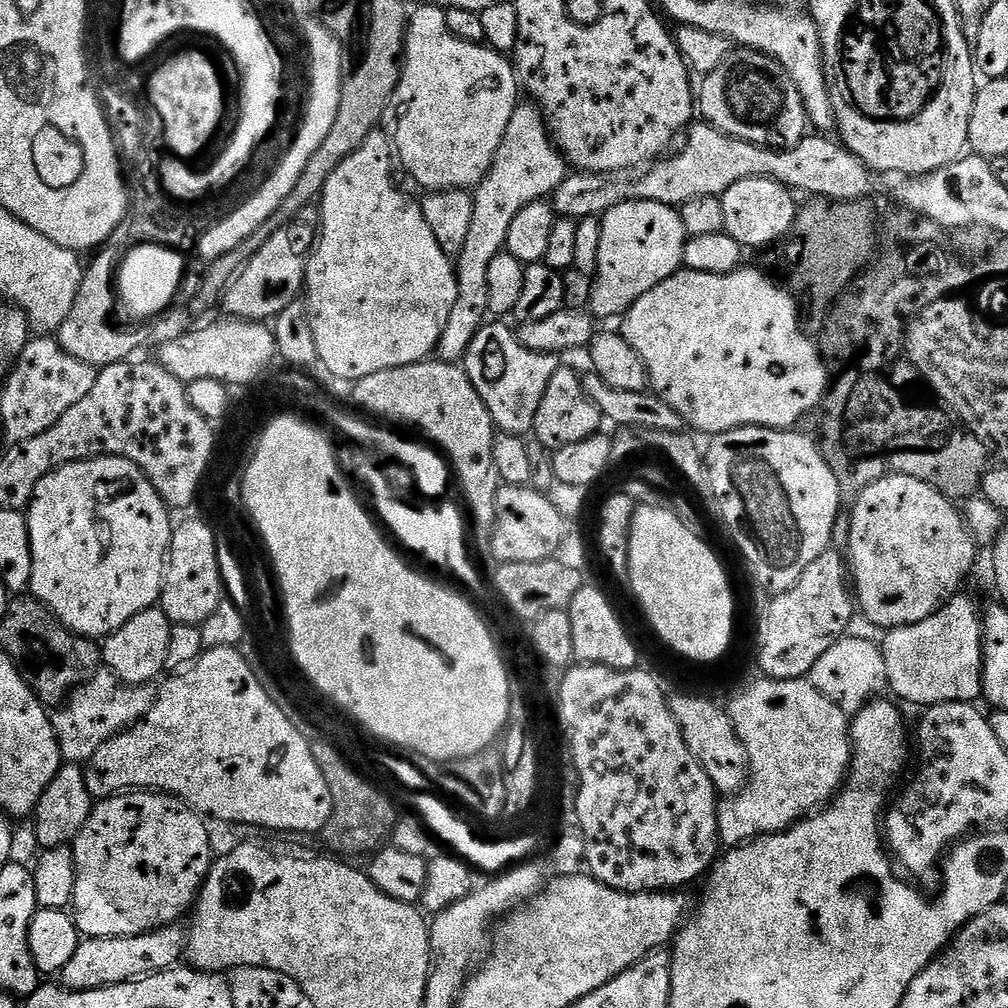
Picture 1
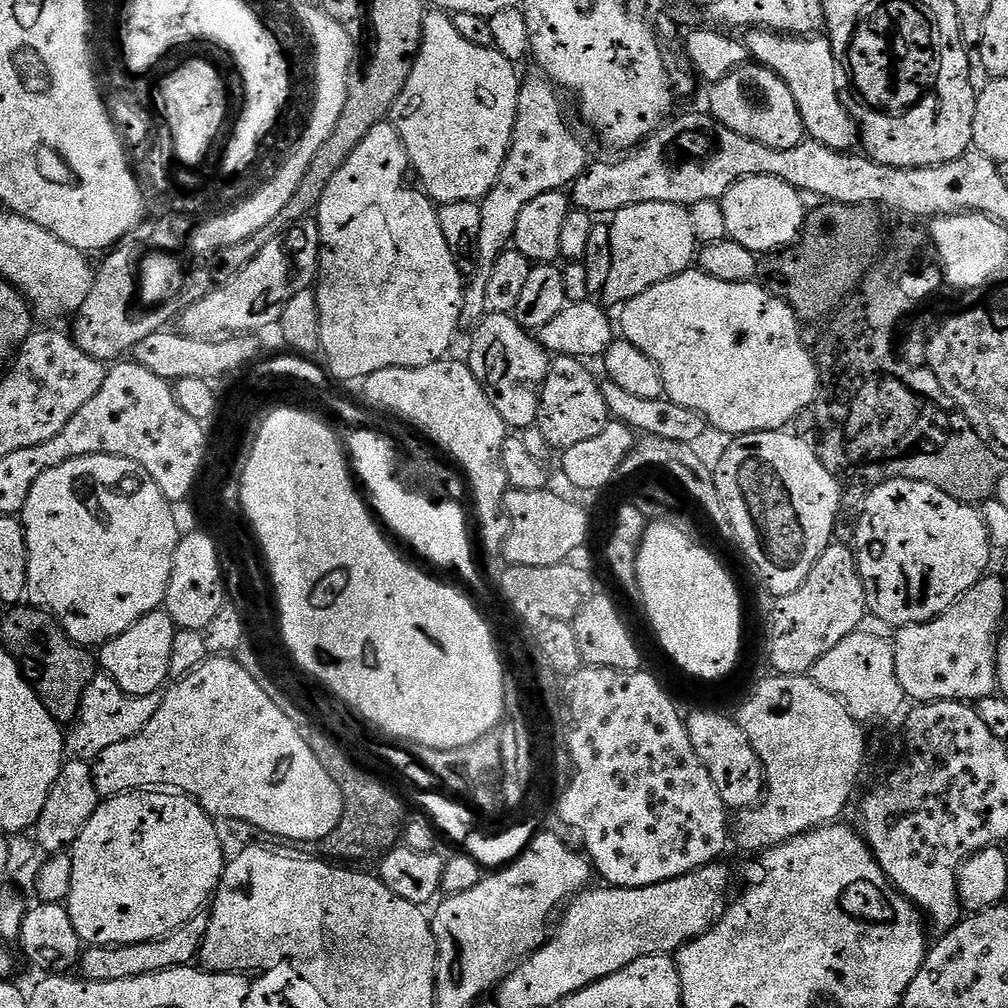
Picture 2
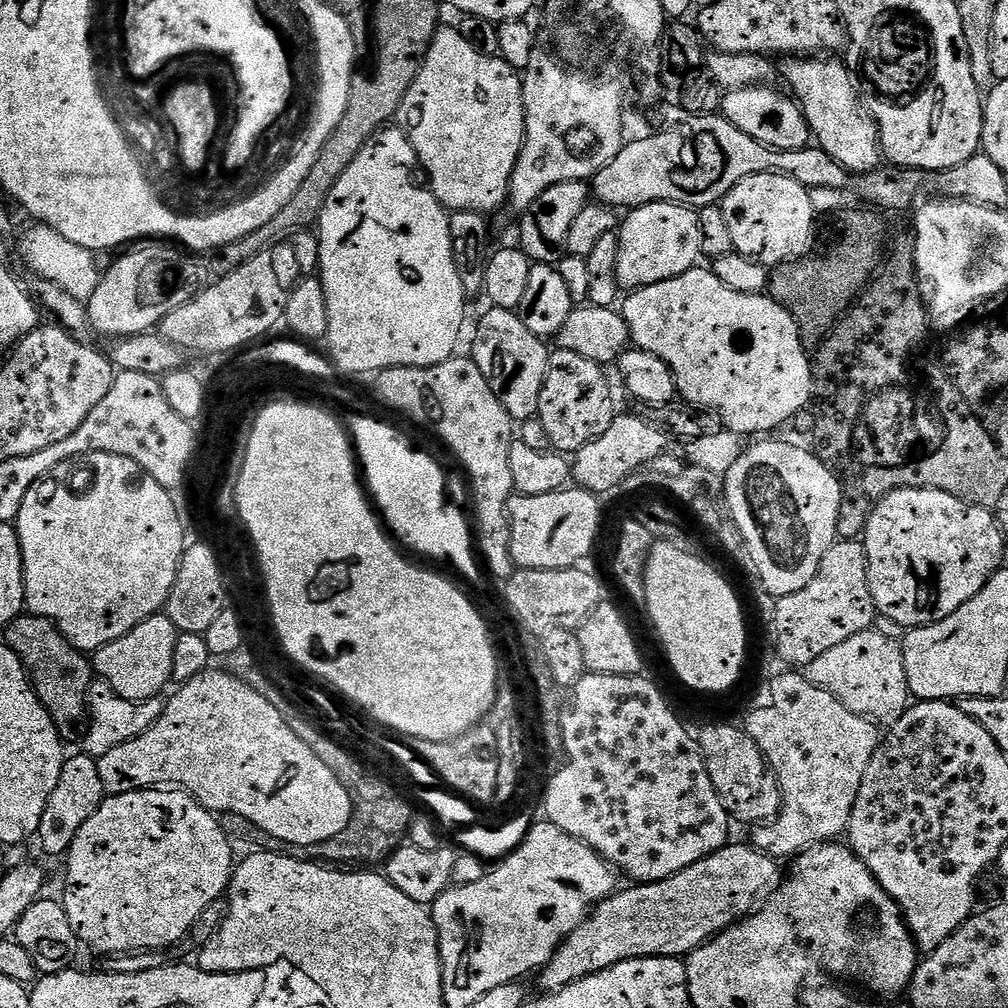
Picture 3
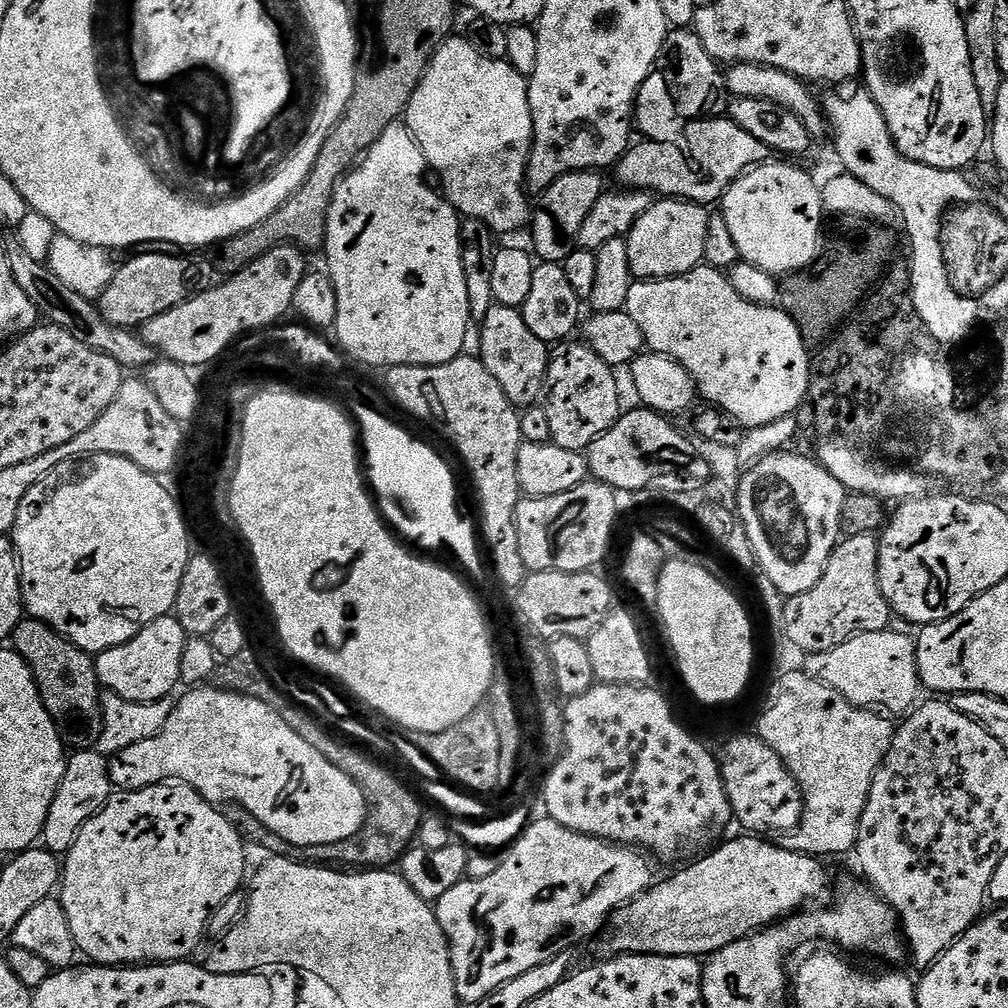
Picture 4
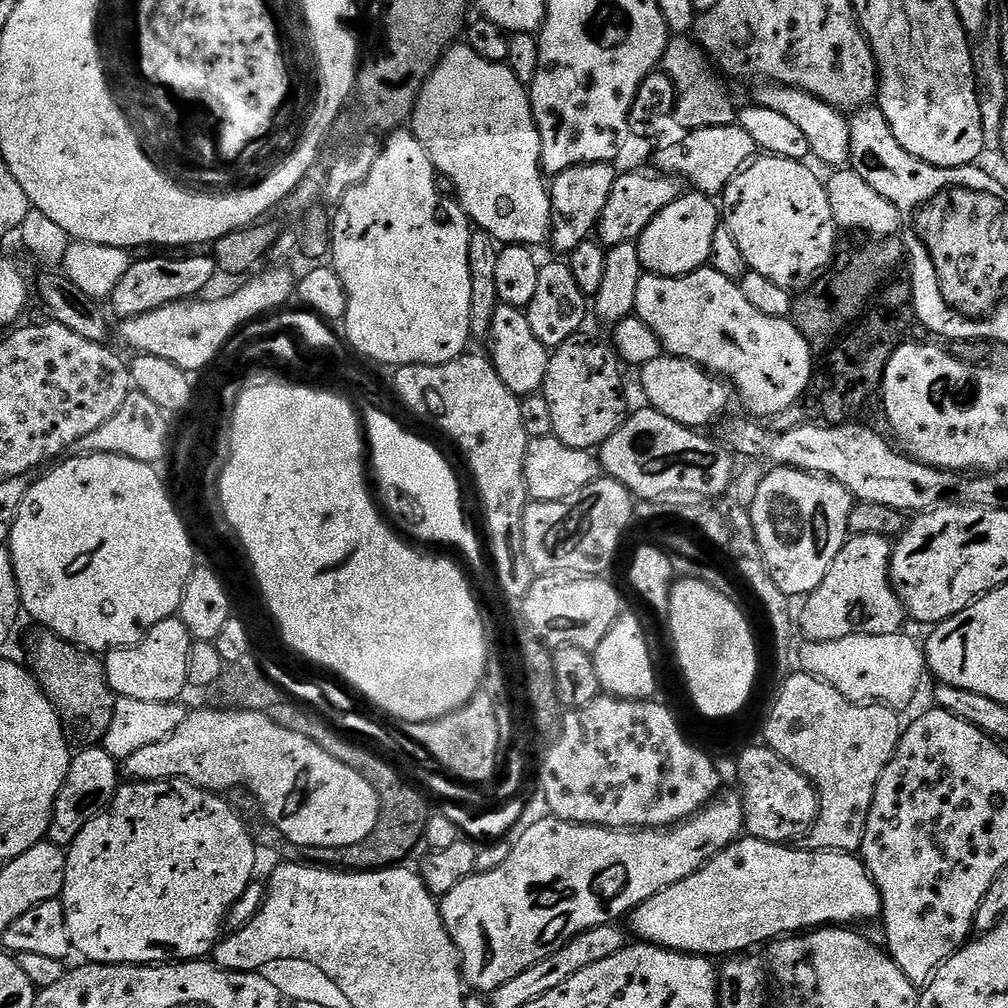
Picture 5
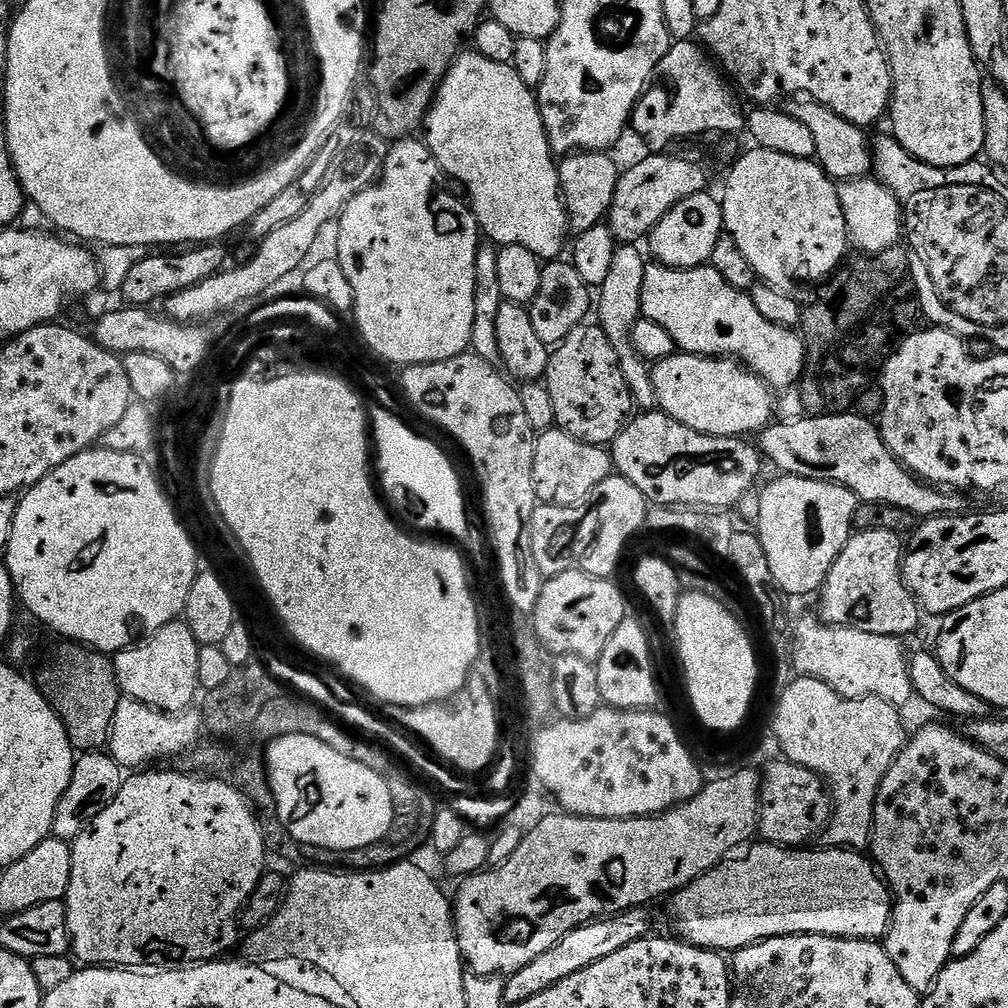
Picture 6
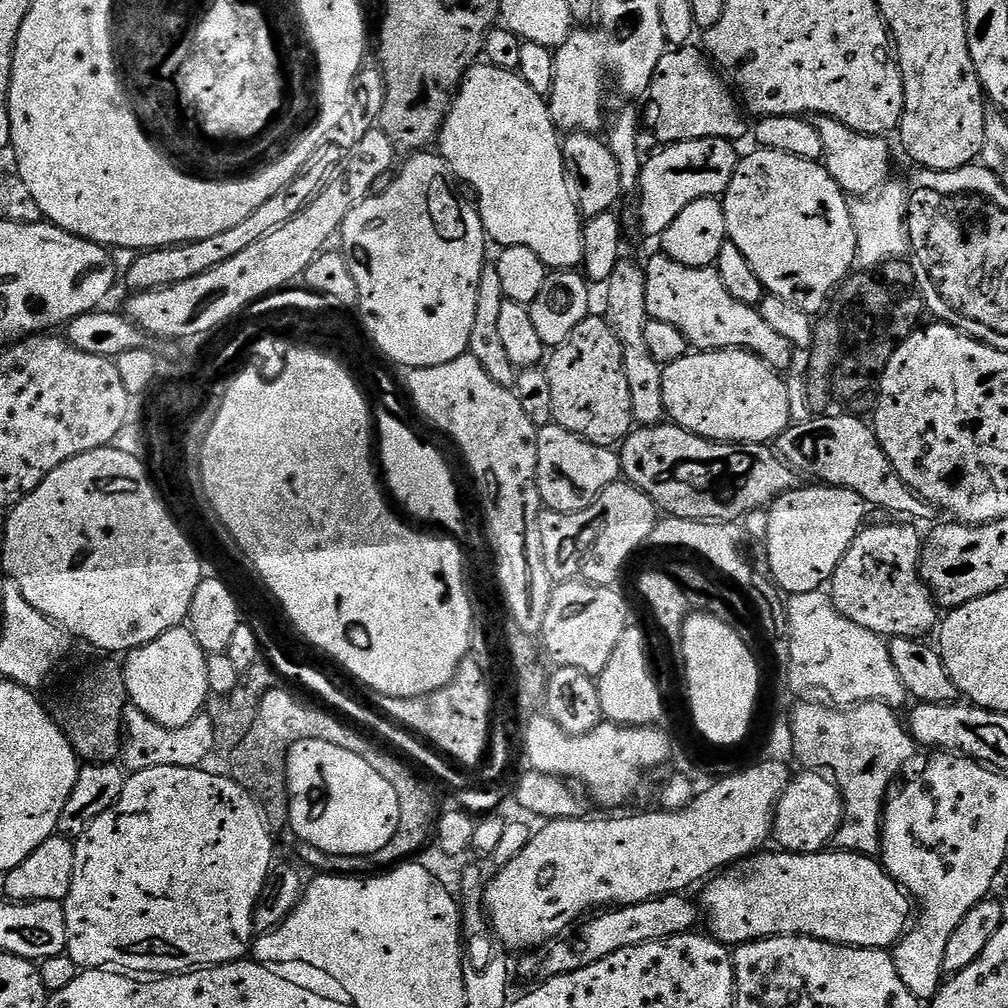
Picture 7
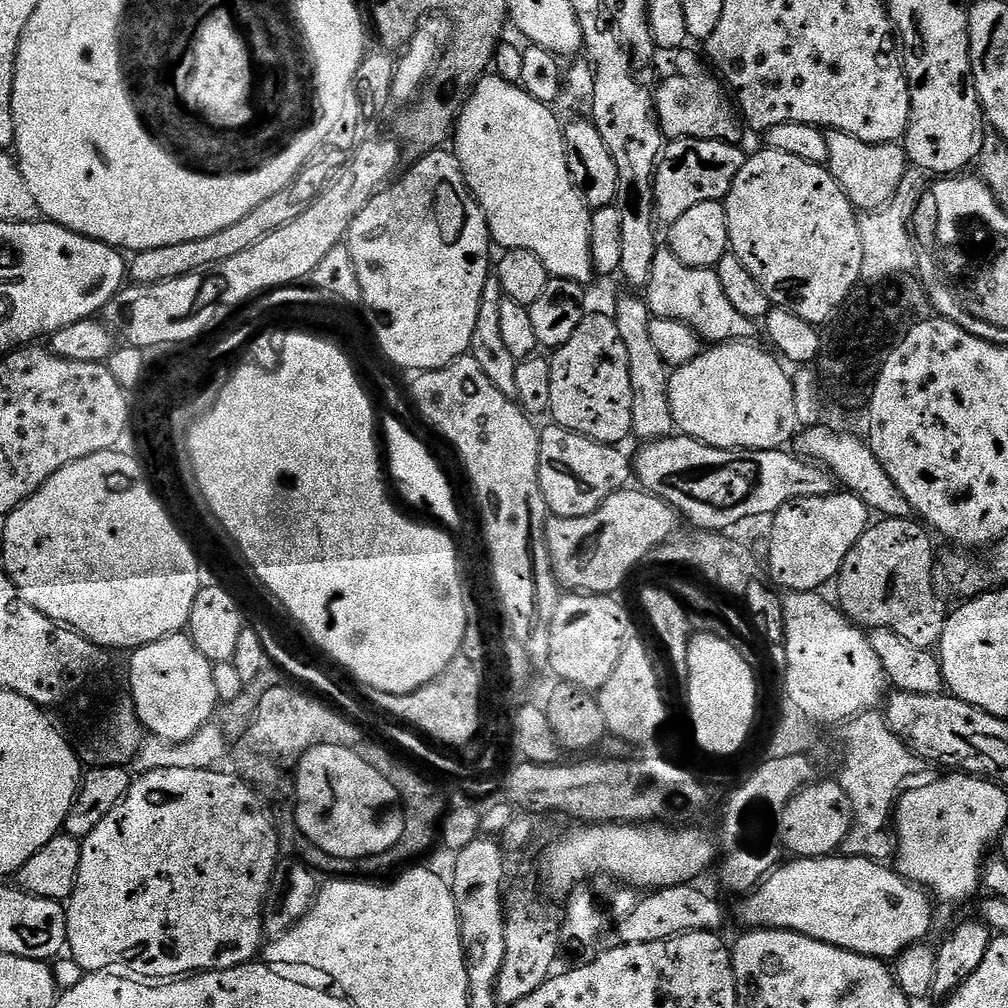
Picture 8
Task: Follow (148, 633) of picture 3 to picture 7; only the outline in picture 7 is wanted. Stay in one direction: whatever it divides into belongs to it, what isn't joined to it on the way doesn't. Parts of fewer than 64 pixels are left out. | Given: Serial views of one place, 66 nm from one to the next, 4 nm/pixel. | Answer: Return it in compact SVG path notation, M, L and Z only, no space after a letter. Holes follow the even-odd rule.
M181 626L166 630L154 642L133 648L123 657L124 681L131 707L142 710L146 718L167 728L186 726L205 711L210 699L206 666L209 653L198 646L191 628Z

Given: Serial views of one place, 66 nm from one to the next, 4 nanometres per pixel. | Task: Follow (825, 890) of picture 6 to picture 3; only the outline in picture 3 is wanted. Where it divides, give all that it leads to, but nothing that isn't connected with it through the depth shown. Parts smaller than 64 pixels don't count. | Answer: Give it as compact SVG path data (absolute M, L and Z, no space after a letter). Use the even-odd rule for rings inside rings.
M729 842L722 850L702 858L702 862L694 862L694 866L686 866L686 870L670 878L649 884L628 886L632 888L607 896L601 904L592 909L588 918L580 923L578 930L574 930L574 934L570 934L570 938L564 940L558 951L552 955L549 964L544 965L538 976L541 986L544 987L543 991L548 994L557 992L590 974L598 974L618 962L647 956L687 957L695 948L702 947L707 940L720 932L725 932L731 924L749 915L761 899L760 892L767 893L777 883L776 868L778 868L777 861L765 852L753 848L751 843Z

